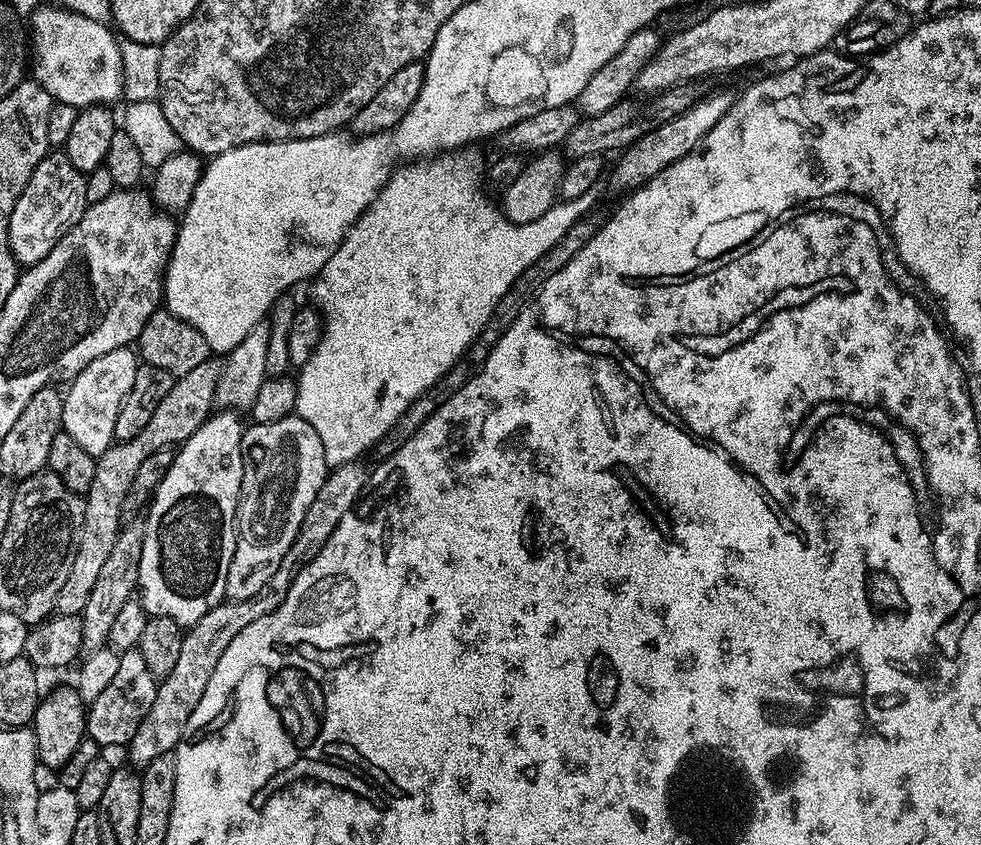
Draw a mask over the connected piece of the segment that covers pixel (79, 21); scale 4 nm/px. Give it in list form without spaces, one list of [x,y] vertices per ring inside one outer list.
[[[41,6],[37,8],[35,12],[31,13],[30,16],[30,20],[32,20],[32,28],[30,24],[30,72],[36,83],[42,85],[48,93],[51,94],[53,101],[61,104],[69,104],[78,110],[82,108],[91,108],[93,106],[108,106],[113,103],[111,100],[120,100],[123,90],[123,68],[122,58],[119,56],[120,40],[117,39],[117,37],[112,37],[113,29],[111,27],[108,29],[107,26],[104,25],[107,23],[105,23],[103,19],[95,20],[89,16],[83,16],[77,12],[72,12],[68,8],[49,8],[50,9],[48,9],[47,6]]]

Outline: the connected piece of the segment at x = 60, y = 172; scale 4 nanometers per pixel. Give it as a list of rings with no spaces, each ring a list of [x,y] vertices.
[[[62,150],[51,151],[34,168],[23,194],[8,216],[8,244],[19,265],[31,267],[37,264],[68,232],[69,225],[79,220],[88,205],[85,200],[86,179]]]

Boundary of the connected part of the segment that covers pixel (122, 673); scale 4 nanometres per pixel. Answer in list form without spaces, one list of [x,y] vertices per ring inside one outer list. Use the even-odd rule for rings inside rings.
[[[139,647],[119,653],[119,658],[118,671],[114,673],[110,686],[106,686],[106,690],[102,690],[102,694],[91,700],[86,708],[87,739],[93,740],[105,749],[112,748],[115,744],[127,746],[134,738],[134,734],[138,734],[142,718],[146,718],[150,706],[154,706],[158,687],[158,681],[146,666]]]

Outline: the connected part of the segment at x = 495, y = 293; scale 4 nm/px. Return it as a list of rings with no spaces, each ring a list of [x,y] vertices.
[[[456,150],[451,154],[421,158],[397,167],[372,204],[356,219],[356,223],[344,236],[338,250],[334,250],[326,266],[322,266],[322,270],[316,273],[311,281],[313,300],[311,303],[322,317],[324,332],[320,335],[320,341],[312,357],[299,369],[300,376],[298,375],[296,380],[295,415],[302,417],[310,426],[314,426],[314,434],[318,434],[318,438],[322,440],[322,450],[326,454],[329,469],[337,468],[340,464],[348,464],[351,460],[360,460],[367,448],[368,451],[375,449],[376,443],[403,418],[408,407],[423,392],[430,391],[434,385],[440,383],[454,365],[465,359],[468,348],[486,326],[490,314],[494,314],[494,306],[502,302],[502,294],[506,294],[506,290],[514,286],[516,279],[530,266],[534,266],[534,262],[538,262],[538,258],[542,258],[542,254],[546,254],[546,250],[550,250],[550,246],[554,246],[554,242],[558,242],[558,238],[562,238],[562,234],[566,234],[566,230],[574,226],[574,222],[585,219],[600,196],[601,189],[595,186],[578,195],[578,198],[553,204],[551,210],[534,222],[515,224],[508,220],[497,205],[496,208],[492,205],[493,197],[482,187],[482,168],[479,168],[466,153],[464,150]]]

